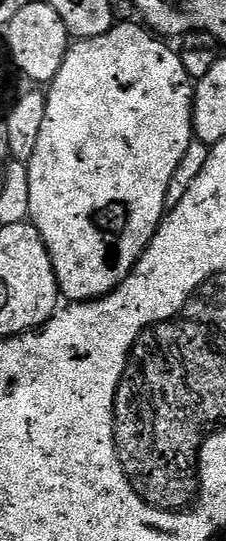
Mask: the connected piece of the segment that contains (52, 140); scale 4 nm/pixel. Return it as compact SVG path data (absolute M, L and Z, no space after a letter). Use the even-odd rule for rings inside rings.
M115 22L112 29L108 29L108 33L100 33L100 37L92 37L91 39L79 39L71 42L66 48L66 56L60 65L60 69L56 73L56 77L48 84L46 91L46 116L44 123L40 128L40 135L37 138L36 149L28 164L28 186L29 186L29 222L34 224L34 228L40 233L40 237L44 241L44 245L48 249L48 257L52 261L52 269L54 276L58 282L58 289L63 300L70 303L88 303L92 299L102 299L108 293L112 293L116 287L122 284L128 277L128 273L132 273L132 269L136 265L136 261L144 253L144 249L152 241L152 237L156 233L156 229L162 223L162 216L166 214L168 208L166 198L168 197L168 181L172 181L172 173L176 173L176 165L180 165L180 157L184 157L184 153L188 153L188 145L195 142L194 134L194 89L195 84L192 82L190 74L184 69L184 61L180 61L177 50L172 46L169 47L169 42L163 41L157 34L151 33L145 26L137 27L134 23Z

